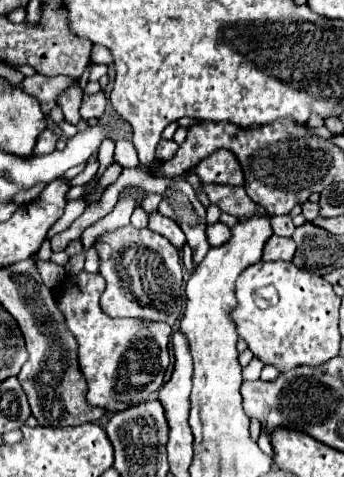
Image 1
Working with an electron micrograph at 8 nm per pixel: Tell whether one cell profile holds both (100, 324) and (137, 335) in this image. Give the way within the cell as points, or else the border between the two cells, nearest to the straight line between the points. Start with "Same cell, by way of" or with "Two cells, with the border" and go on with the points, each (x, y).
Same cell, by way of (108, 322)

